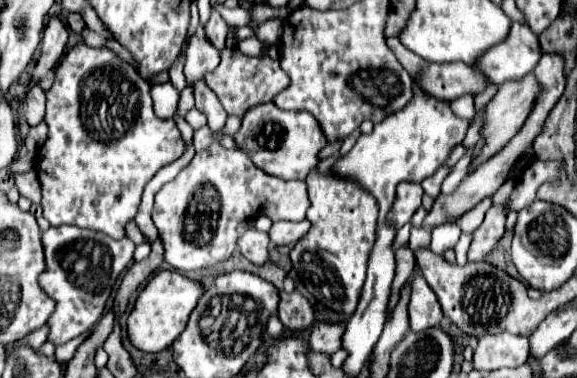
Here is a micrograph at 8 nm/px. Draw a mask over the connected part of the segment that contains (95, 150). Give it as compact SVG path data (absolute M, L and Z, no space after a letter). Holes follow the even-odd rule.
M80 43L64 55L56 67L56 81L48 91L46 125L48 139L38 155L38 179L42 185L44 217L52 227L68 223L106 233L112 239L122 239L126 223L136 217L146 183L158 169L176 161L184 153L184 141L174 119L158 119L154 115L150 85L146 85L130 63L106 47L94 49ZM106 117L116 117L116 125L110 127Z

